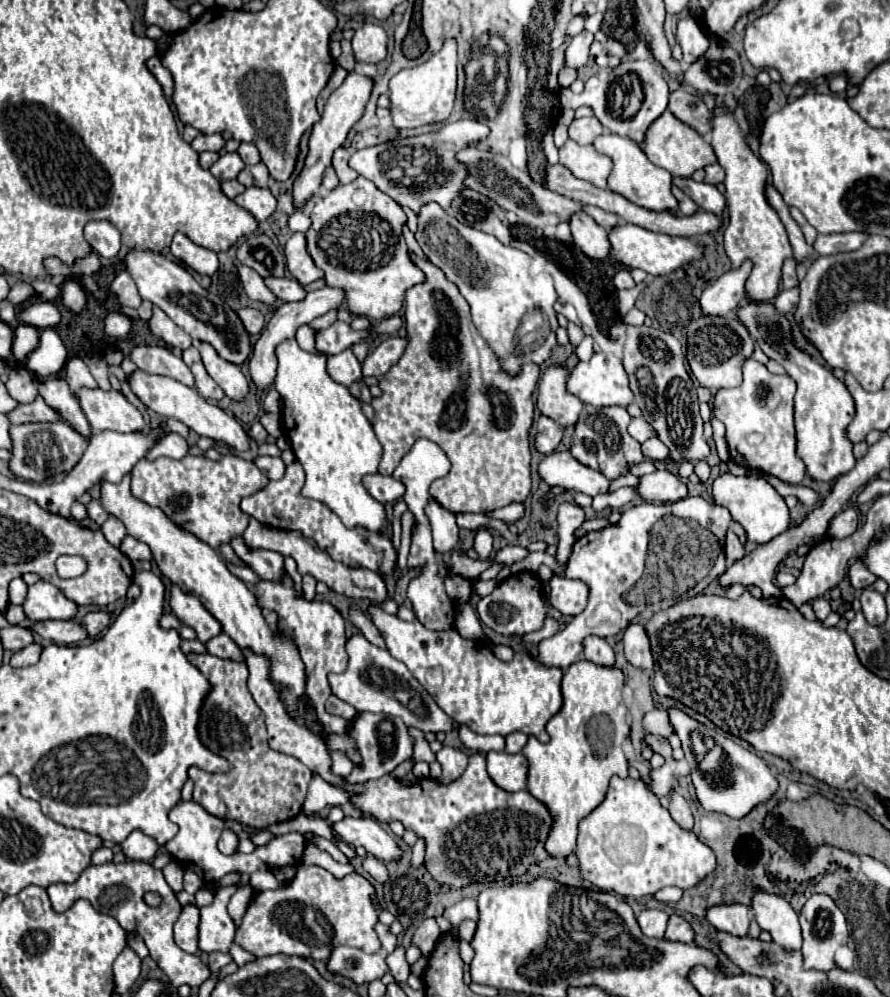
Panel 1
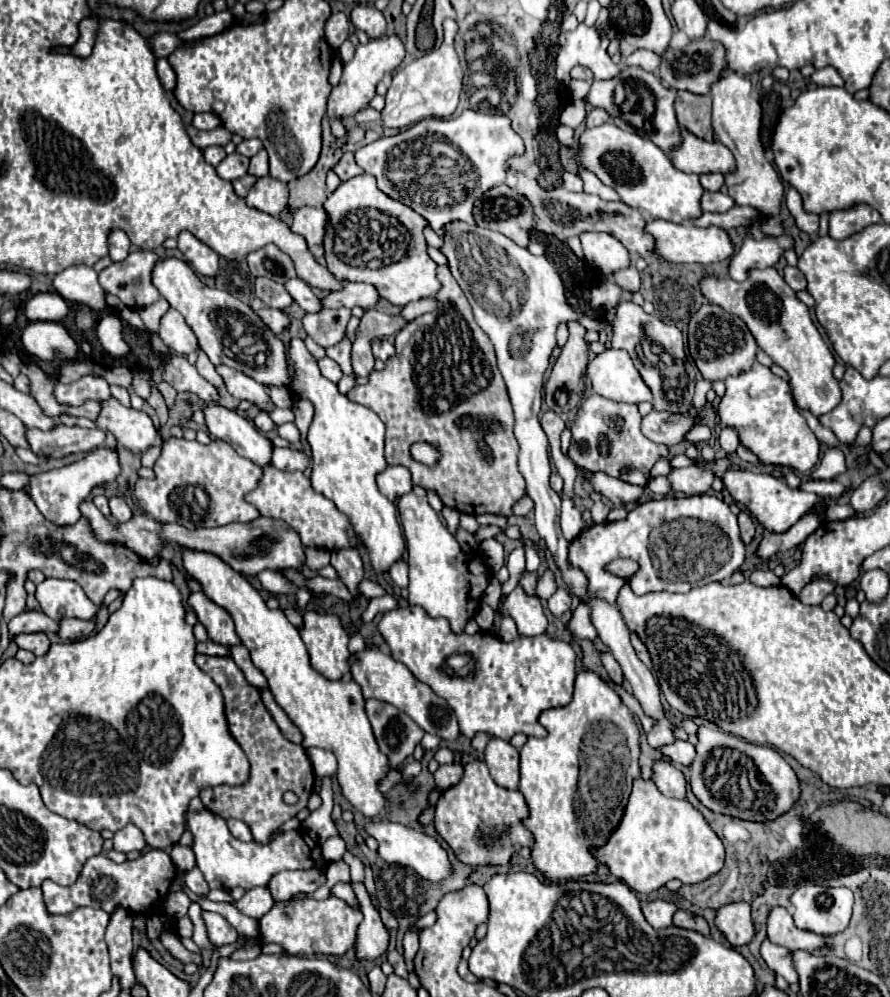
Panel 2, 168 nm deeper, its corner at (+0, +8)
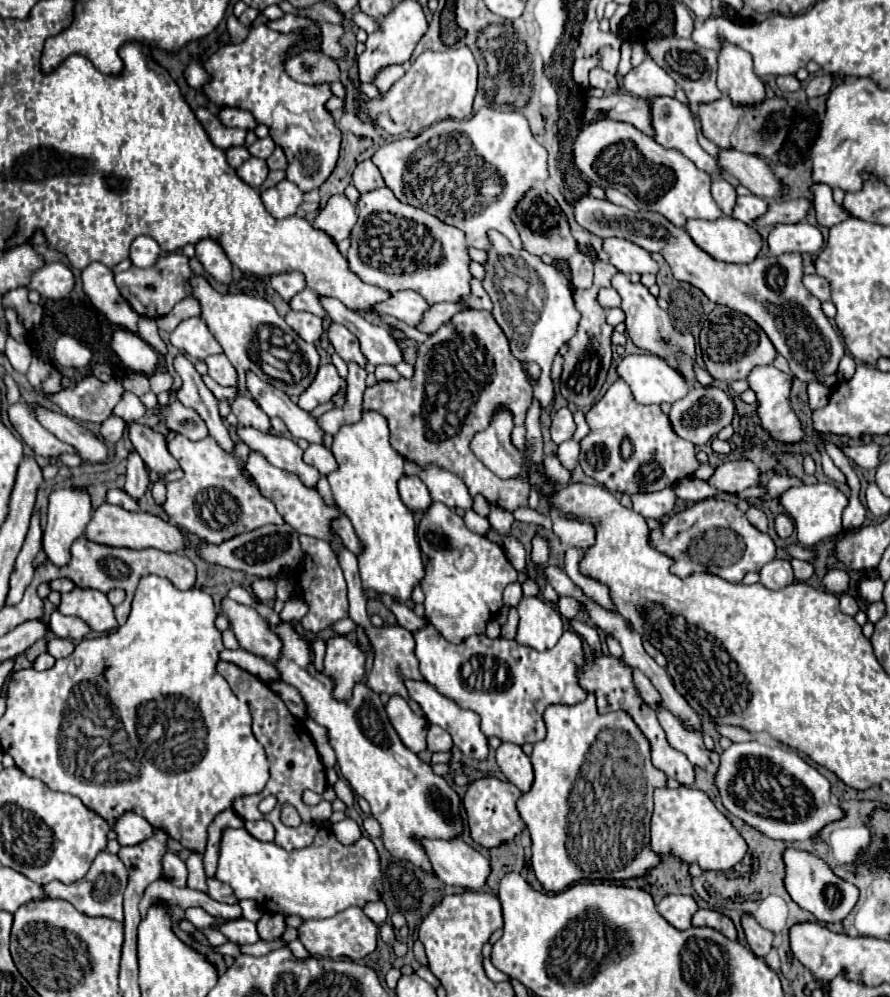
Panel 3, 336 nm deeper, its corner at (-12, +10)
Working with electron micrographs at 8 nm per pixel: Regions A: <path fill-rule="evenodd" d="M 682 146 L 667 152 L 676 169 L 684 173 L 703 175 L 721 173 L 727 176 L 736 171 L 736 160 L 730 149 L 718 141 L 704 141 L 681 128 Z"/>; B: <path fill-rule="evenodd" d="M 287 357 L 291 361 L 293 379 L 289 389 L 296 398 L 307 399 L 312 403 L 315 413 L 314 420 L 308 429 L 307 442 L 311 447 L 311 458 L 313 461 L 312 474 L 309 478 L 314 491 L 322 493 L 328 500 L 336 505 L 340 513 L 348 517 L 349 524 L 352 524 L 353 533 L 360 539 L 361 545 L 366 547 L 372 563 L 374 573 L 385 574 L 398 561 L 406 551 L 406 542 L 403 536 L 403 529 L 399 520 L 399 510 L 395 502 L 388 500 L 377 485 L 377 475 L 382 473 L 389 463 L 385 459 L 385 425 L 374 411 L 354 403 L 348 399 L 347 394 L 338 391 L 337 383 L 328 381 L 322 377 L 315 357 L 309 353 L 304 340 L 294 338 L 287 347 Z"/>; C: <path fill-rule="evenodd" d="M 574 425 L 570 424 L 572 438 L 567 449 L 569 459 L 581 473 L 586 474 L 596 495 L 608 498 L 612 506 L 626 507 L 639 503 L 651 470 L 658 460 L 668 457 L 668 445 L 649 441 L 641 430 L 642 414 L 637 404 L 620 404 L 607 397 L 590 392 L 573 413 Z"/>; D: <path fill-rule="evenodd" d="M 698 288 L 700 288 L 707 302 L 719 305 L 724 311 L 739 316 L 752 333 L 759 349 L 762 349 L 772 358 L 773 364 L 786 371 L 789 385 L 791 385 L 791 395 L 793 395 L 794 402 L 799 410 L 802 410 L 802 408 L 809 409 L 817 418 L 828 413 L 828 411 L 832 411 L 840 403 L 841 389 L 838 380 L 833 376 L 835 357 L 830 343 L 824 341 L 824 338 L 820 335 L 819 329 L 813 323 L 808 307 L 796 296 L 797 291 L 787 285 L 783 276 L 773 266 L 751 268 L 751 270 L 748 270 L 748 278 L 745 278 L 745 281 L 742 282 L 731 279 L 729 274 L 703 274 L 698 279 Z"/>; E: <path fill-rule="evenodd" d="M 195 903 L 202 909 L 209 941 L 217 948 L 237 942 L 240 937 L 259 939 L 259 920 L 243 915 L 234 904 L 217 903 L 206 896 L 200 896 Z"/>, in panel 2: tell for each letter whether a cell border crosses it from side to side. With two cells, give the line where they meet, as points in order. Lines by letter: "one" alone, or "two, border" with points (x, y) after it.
A: one
B: one
C: two, border (585, 473), (603, 472), (643, 488)
D: one
E: two, border (203, 912), (205, 910), (217, 912), (240, 936)

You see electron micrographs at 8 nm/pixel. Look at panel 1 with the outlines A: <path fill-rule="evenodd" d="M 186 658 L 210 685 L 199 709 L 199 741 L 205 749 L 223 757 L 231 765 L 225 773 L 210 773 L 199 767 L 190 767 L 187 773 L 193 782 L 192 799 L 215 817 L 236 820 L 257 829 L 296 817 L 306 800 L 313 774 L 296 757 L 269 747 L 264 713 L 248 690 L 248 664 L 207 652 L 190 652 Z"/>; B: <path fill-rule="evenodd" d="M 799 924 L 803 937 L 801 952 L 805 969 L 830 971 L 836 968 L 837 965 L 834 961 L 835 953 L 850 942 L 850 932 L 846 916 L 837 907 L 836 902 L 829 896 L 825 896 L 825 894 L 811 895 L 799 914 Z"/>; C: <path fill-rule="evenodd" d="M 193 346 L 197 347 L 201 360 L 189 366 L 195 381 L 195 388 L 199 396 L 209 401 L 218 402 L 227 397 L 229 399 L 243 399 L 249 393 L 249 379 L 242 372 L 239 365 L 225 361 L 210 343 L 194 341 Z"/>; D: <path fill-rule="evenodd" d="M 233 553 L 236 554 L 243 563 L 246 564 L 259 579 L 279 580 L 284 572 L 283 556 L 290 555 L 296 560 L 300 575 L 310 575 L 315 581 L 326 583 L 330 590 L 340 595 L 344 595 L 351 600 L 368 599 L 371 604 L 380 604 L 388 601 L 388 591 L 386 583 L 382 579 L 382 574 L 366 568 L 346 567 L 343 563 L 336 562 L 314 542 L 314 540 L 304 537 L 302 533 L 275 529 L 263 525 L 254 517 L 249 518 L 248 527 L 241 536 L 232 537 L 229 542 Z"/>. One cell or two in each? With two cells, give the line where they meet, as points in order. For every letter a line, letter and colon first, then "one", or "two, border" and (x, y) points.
A: one
B: one
C: two, border (201, 360), (207, 374), (226, 396)
D: two, border (241, 536), (252, 548), (275, 550), (283, 555)

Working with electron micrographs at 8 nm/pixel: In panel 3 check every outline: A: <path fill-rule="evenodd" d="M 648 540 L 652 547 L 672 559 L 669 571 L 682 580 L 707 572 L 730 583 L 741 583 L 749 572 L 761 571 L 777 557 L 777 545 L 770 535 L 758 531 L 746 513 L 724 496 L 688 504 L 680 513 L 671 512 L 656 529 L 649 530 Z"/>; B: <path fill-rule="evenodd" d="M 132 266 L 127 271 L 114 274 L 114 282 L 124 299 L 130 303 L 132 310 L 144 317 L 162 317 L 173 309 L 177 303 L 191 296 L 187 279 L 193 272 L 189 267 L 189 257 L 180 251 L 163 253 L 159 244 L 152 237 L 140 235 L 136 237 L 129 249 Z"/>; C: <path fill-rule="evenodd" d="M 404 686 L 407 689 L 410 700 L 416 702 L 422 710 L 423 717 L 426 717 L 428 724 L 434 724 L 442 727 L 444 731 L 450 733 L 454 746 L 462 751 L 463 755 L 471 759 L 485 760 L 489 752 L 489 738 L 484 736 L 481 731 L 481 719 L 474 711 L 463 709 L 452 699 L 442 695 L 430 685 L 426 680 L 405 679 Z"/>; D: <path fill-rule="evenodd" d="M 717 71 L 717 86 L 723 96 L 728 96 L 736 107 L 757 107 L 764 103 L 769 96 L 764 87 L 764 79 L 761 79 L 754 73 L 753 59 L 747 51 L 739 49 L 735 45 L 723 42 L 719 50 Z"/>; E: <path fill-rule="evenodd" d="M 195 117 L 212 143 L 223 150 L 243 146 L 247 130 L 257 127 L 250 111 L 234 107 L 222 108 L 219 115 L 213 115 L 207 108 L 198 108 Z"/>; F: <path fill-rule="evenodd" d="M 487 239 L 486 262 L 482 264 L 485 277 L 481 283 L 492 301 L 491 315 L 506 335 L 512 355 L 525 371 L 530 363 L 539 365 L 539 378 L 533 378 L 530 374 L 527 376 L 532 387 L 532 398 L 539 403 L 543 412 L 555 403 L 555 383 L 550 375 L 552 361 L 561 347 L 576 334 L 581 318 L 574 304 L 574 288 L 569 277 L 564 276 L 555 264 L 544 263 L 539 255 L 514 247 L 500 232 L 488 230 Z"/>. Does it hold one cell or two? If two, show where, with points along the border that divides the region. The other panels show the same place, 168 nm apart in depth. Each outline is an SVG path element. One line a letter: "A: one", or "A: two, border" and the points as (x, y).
A: one
B: two, border (162, 253), (151, 266), (139, 267), (132, 264)
C: one
D: one
E: two, border (216, 116), (226, 126), (246, 130)
F: one

